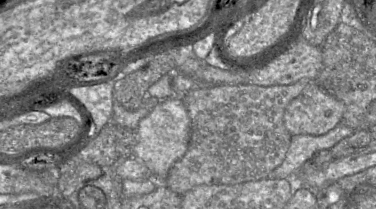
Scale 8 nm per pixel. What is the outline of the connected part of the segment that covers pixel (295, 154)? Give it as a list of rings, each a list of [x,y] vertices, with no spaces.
[[[340,122],[336,127],[323,135],[292,135],[283,162],[269,174],[268,178],[292,178],[314,153],[323,149],[330,150],[340,140],[353,134],[354,131],[353,128]]]

